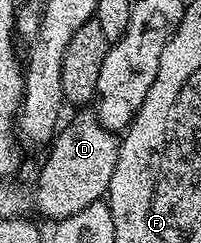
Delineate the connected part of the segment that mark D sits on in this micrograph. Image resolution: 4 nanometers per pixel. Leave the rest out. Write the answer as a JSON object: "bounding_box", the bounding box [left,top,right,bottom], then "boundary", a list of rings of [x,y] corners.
{"bounding_box":[33,112,121,220],"boundary":[[[81,112],[78,118],[62,125],[48,147],[49,159],[37,174],[37,187],[33,190],[33,202],[45,218],[60,220],[73,216],[87,204],[102,201],[109,193],[111,176],[115,176],[115,164],[121,147],[118,135],[99,121],[96,113]]]}

